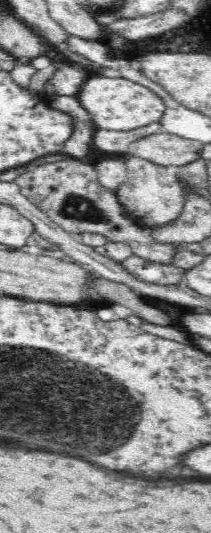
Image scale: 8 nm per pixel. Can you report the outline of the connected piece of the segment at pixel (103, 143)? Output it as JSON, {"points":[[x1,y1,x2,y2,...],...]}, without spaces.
{"points":[[151,123,145,127,135,127,129,130,107,131,97,129,93,135,90,147,100,155,119,154,125,156,131,143,139,139,159,134,162,131,159,123]]}

